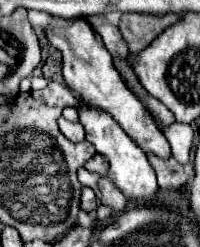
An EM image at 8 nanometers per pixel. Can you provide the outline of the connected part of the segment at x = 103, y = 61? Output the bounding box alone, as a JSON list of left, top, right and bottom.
[44,17,172,159]

